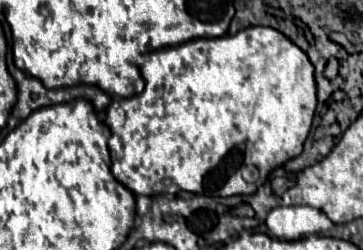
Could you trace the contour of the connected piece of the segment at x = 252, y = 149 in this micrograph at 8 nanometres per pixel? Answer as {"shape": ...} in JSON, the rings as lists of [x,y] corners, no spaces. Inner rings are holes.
{"shape":[[[247,27],[235,35],[223,35],[217,39],[193,39],[175,47],[165,47],[159,51],[151,51],[147,55],[139,57],[139,67],[141,75],[145,79],[145,89],[139,95],[133,95],[129,99],[115,97],[111,105],[107,107],[107,119],[105,123],[111,129],[111,139],[109,139],[109,151],[111,151],[111,171],[119,183],[123,183],[129,191],[137,195],[157,195],[157,193],[177,193],[177,191],[191,191],[191,193],[203,193],[209,197],[231,197],[231,195],[249,195],[255,193],[261,183],[267,181],[269,173],[289,159],[297,157],[303,149],[303,143],[309,135],[311,121],[315,115],[317,107],[317,87],[315,87],[315,77],[313,77],[313,65],[307,59],[307,55],[295,47],[283,33],[271,29],[271,27]],[[245,165],[255,165],[259,169],[259,181],[253,185],[247,183],[241,175],[241,169]]]}

